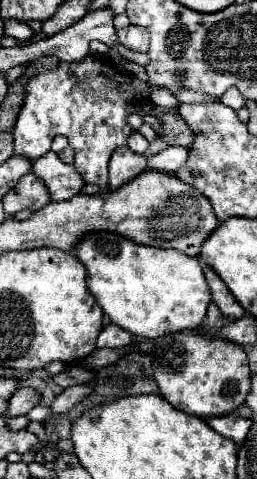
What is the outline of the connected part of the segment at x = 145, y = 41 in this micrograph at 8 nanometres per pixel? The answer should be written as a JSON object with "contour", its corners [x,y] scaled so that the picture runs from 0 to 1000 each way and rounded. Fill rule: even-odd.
{"contour":[[[498,52],[482,61],[459,61],[459,81],[467,90],[506,102],[506,106],[537,106],[537,111],[576,111],[576,94],[584,94],[584,73],[560,56],[529,56],[529,52]]]}

